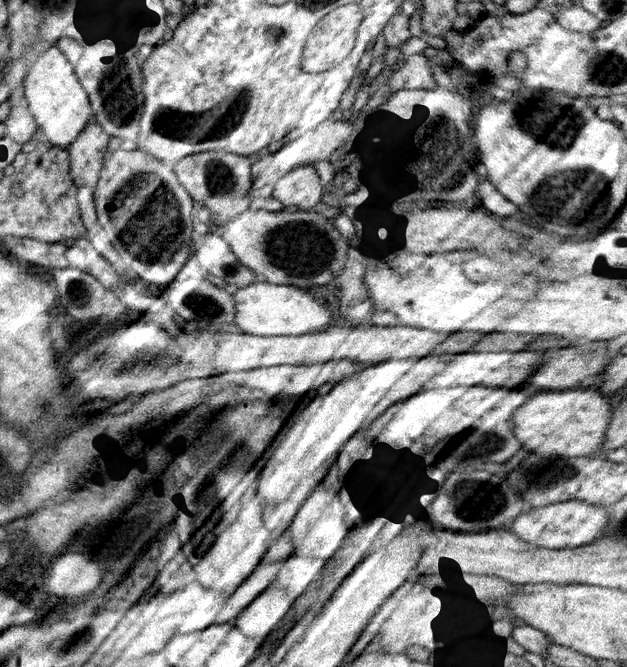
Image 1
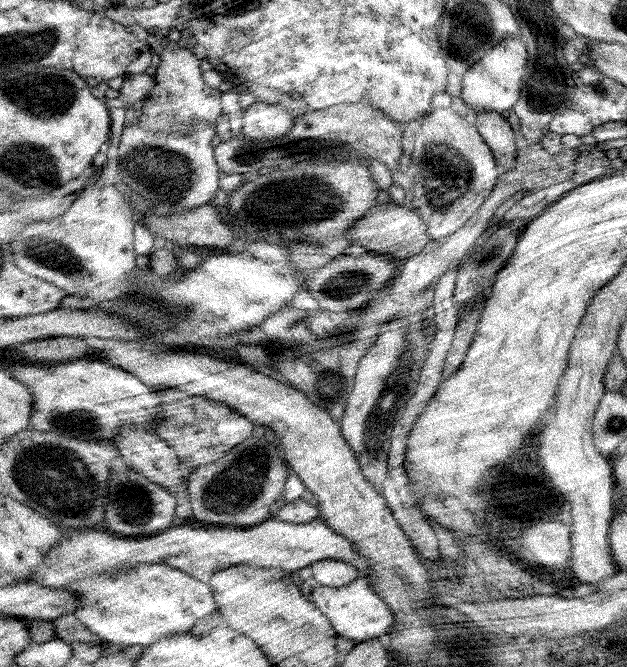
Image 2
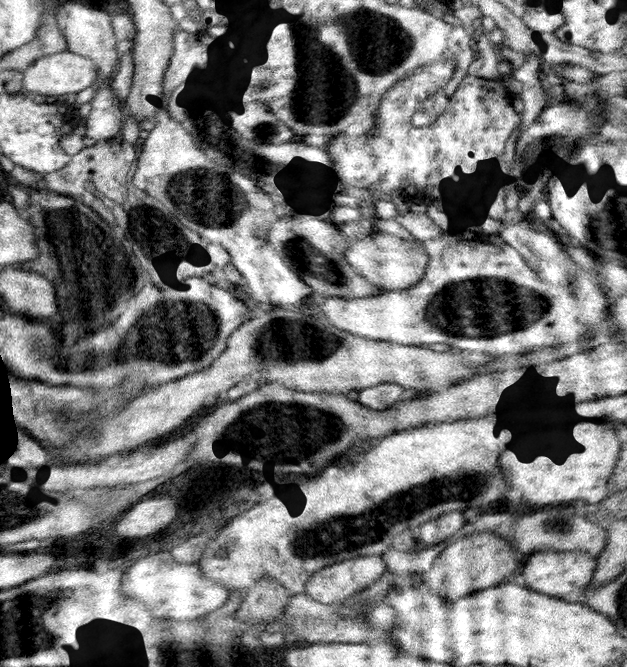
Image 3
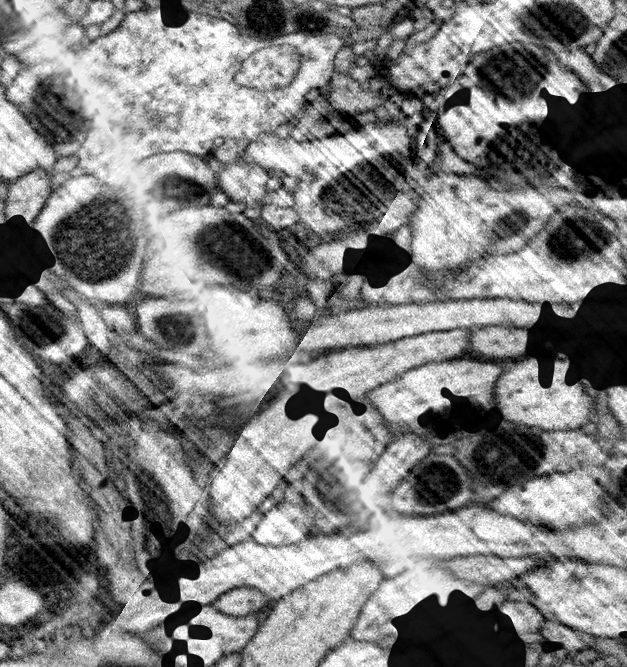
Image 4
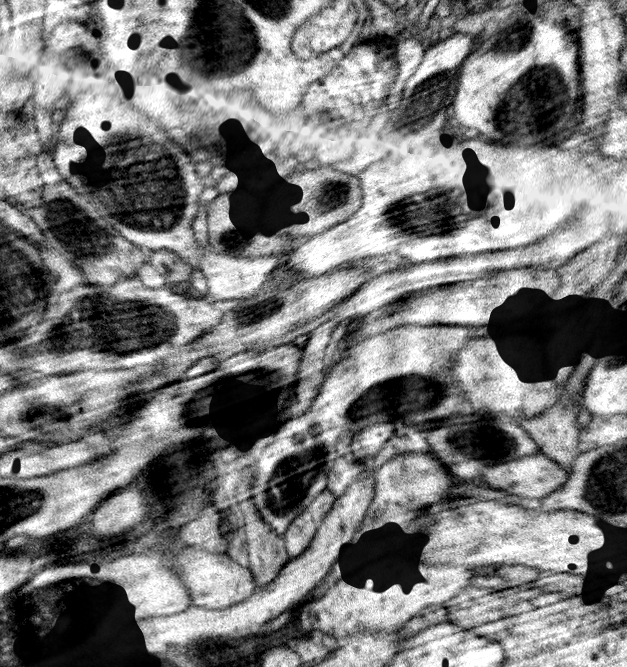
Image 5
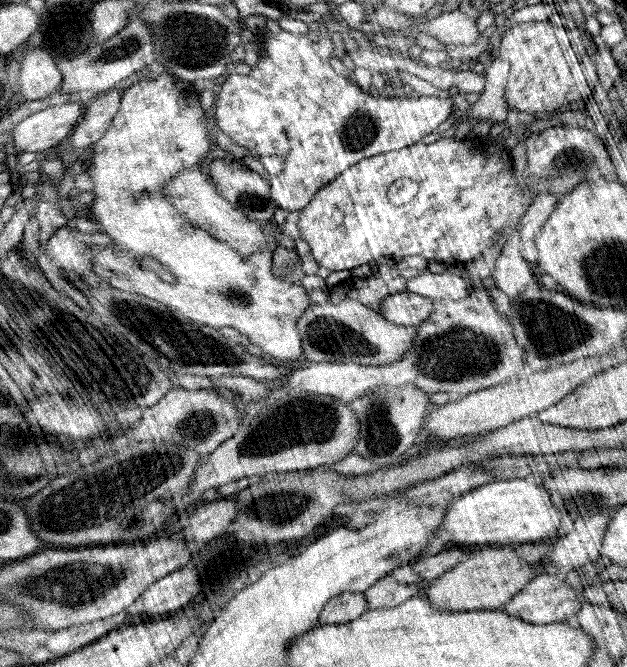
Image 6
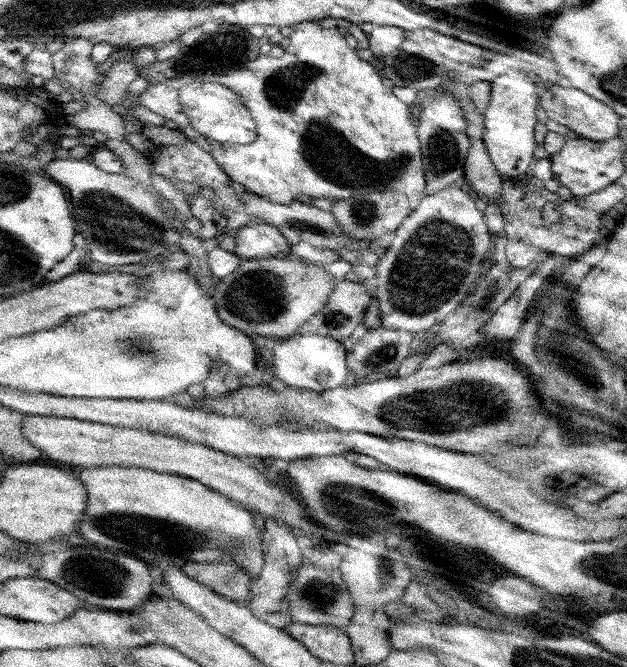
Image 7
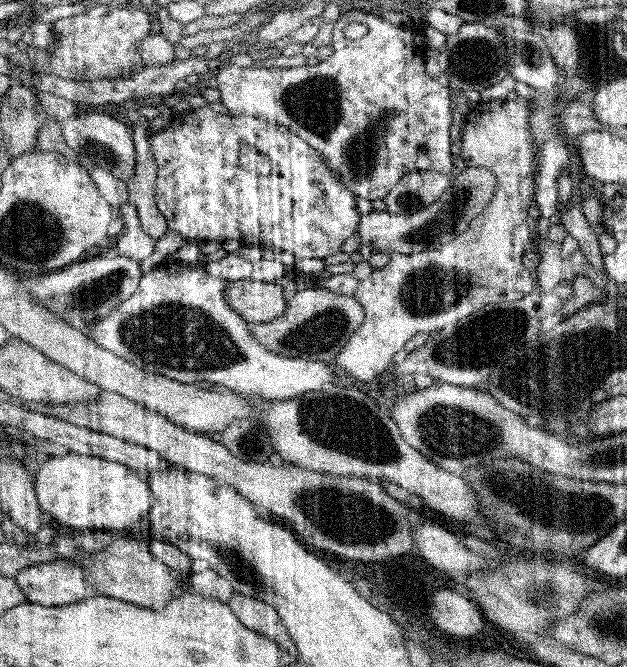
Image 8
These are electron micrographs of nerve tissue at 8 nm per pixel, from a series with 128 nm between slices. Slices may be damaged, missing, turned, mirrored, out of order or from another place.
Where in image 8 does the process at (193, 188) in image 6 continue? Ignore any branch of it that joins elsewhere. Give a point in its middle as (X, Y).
(431, 229)

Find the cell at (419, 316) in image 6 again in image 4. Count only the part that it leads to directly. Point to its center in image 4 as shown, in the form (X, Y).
(225, 249)

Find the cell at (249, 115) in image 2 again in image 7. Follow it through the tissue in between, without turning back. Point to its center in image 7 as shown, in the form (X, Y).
(256, 241)

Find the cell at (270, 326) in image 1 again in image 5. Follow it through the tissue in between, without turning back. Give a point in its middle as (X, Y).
(147, 196)

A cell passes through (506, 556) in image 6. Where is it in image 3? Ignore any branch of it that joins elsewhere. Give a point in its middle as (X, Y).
(478, 561)

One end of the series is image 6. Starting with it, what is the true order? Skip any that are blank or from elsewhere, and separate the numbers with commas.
6, 8, 3, 5, 7, 1, 4, 2

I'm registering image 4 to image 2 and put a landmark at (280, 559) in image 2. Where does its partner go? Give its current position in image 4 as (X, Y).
(291, 578)

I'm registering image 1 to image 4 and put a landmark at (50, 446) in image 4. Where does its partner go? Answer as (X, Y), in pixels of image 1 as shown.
(77, 424)

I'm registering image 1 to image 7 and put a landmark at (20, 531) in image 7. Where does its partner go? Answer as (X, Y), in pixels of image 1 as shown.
(560, 457)

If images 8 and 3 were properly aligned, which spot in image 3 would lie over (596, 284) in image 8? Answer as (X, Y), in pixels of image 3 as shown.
(74, 177)

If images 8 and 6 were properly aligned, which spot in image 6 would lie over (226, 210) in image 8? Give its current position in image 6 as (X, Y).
(425, 230)

